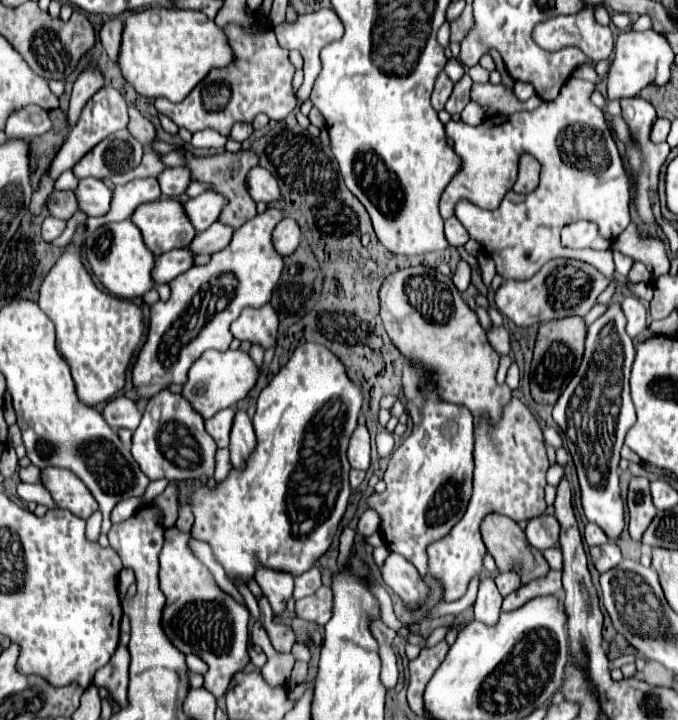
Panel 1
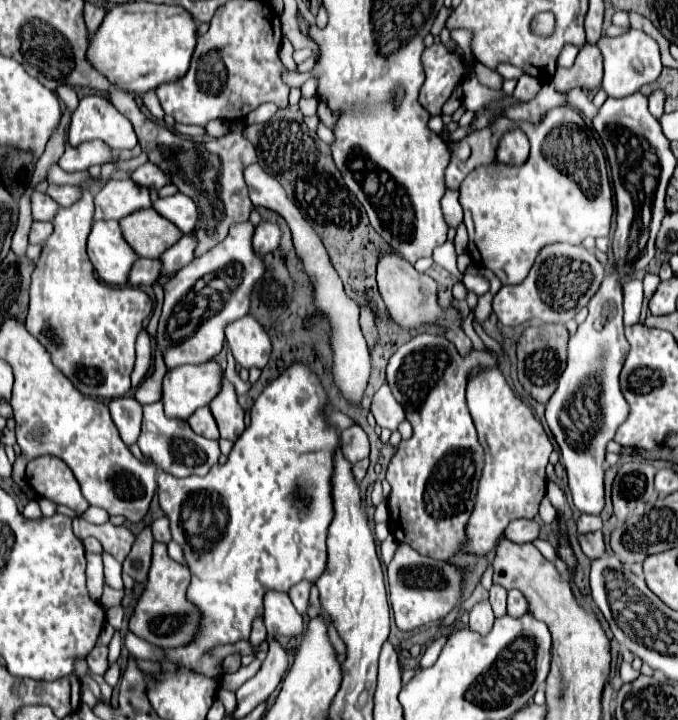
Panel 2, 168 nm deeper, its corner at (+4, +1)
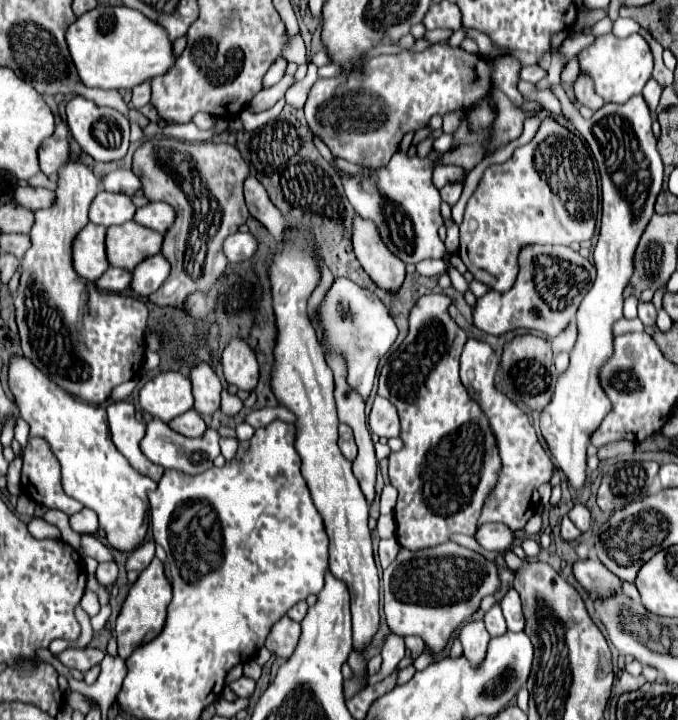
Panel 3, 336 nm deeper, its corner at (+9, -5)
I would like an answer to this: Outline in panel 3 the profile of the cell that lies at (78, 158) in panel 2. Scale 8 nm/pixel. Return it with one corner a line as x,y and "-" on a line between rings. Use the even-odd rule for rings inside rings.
59,123
55,133
41,143
41,151
37,151
41,173
55,175
57,169
69,159
69,143
67,143
67,125

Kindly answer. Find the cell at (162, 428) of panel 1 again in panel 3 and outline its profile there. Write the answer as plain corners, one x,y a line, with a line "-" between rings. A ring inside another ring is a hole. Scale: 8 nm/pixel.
151,419
147,423
147,435
141,441
141,451
145,453
145,457
149,461
153,461
165,469
179,469
189,475
195,475
195,473
203,473
213,467
213,461
219,455
219,439
221,437
215,429
207,429
203,437
189,439
189,437
175,433
167,423
163,423
159,419

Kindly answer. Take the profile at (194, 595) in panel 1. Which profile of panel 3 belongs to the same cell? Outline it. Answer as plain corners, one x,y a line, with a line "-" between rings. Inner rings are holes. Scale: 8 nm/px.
155,557
149,567
139,575
139,579
131,585
129,595
119,611
119,617
115,621
115,637
117,637
117,651
121,659
127,659
139,645
149,643
151,639
155,639
163,625
165,625
165,617
167,617
167,605
171,601
171,585
165,577
163,571
163,563

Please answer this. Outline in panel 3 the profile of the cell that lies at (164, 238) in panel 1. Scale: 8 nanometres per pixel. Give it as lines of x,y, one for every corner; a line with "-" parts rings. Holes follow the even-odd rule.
135,221
125,225
107,227
105,235
105,253
111,267
131,271
143,259
157,255
161,251
163,235
151,231

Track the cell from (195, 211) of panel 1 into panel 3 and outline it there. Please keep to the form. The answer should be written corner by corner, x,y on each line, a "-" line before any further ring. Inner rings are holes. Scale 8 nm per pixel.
147,203
145,207
139,207
137,215
133,217
135,223
159,233
165,233
173,223
173,219
175,219
175,211
167,203

